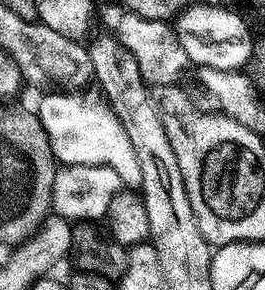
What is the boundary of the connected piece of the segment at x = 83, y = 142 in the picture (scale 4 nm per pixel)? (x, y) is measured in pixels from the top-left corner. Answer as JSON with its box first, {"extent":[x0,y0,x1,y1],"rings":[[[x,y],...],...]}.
{"extent":[35,90,140,185],"rings":[[[73,90],[53,91],[57,92],[47,93],[38,102],[37,108],[35,107],[35,115],[47,134],[47,142],[51,146],[54,161],[61,166],[82,162],[88,162],[91,166],[107,166],[111,170],[115,170],[115,174],[119,174],[122,185],[140,185],[139,158],[135,158],[135,149],[131,147],[131,138],[127,138],[127,130],[123,130],[119,118],[115,118],[115,114],[109,109],[109,105],[105,103],[104,99],[92,100],[89,96],[80,96],[77,92],[69,92]]]}

